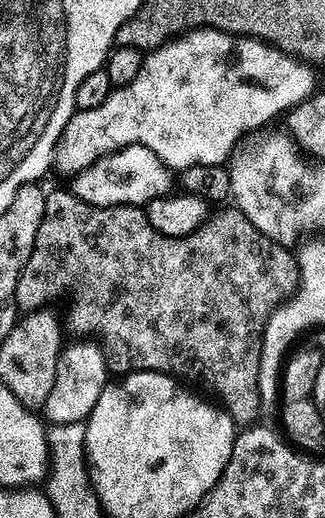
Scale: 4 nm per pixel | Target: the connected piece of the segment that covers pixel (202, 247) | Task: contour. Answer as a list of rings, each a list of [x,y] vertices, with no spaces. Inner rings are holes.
[[[64,189],[64,191],[51,191],[47,192],[48,200],[46,201],[46,213],[44,214],[44,221],[40,226],[38,231],[38,237],[34,243],[34,249],[30,253],[30,257],[26,261],[26,265],[22,269],[22,273],[18,277],[18,285],[16,286],[16,306],[17,308],[23,309],[25,312],[34,311],[37,309],[44,309],[49,306],[48,303],[51,299],[56,299],[59,295],[64,295],[67,291],[72,291],[75,287],[81,287],[84,290],[84,303],[80,303],[76,307],[76,311],[80,314],[80,327],[84,330],[84,333],[92,333],[88,331],[102,331],[106,338],[112,339],[112,351],[111,354],[114,356],[116,354],[116,359],[118,362],[124,366],[124,369],[131,369],[134,371],[160,371],[163,375],[170,375],[175,377],[180,381],[187,381],[189,384],[192,383],[201,383],[204,387],[209,387],[210,390],[213,391],[214,394],[217,395],[215,398],[219,400],[222,404],[225,411],[231,415],[233,421],[235,421],[238,425],[252,425],[257,422],[256,419],[260,415],[260,391],[256,388],[256,383],[259,384],[261,382],[260,378],[260,345],[264,341],[264,327],[268,323],[268,319],[272,316],[272,311],[275,310],[276,307],[280,306],[281,303],[284,302],[285,299],[288,298],[289,295],[292,294],[293,291],[296,290],[299,282],[300,282],[300,269],[298,266],[298,259],[295,254],[292,255],[288,252],[289,248],[285,246],[283,243],[276,243],[270,237],[266,237],[261,231],[255,227],[249,221],[249,219],[242,214],[242,212],[237,211],[235,209],[230,209],[226,215],[220,215],[217,217],[209,218],[208,222],[204,223],[197,231],[194,233],[190,233],[189,235],[183,235],[182,237],[170,237],[169,235],[164,235],[158,229],[154,229],[154,225],[150,225],[150,221],[148,220],[147,210],[143,206],[133,205],[127,203],[126,205],[114,205],[113,207],[95,207],[94,205],[90,205],[86,201],[82,201],[78,198],[78,196],[73,195],[71,190]]]

